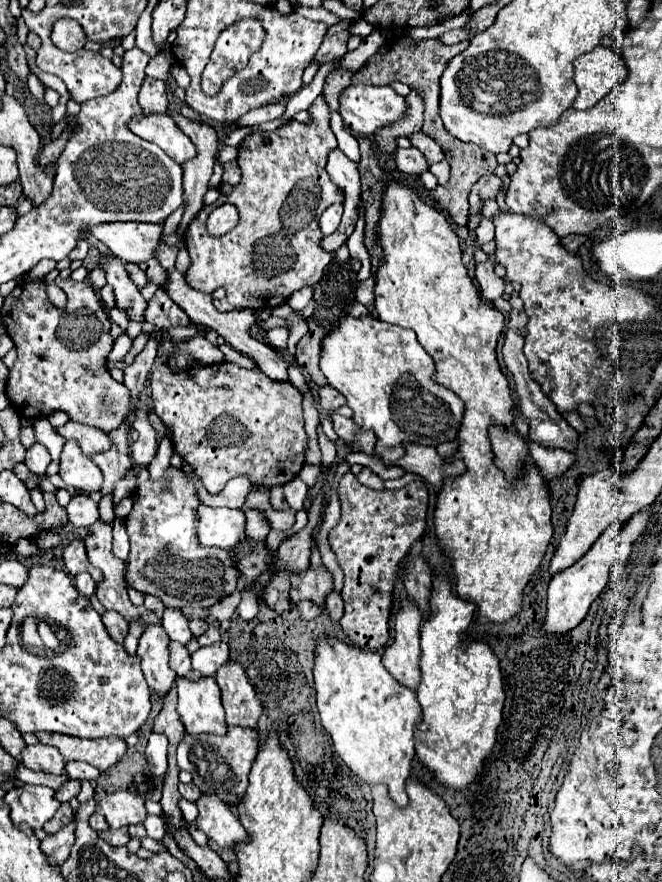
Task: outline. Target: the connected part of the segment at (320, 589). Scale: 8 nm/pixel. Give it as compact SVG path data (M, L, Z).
M311 567L301 573L293 573L289 597L311 599L317 605L325 605L325 595L333 589L333 577L325 567Z

